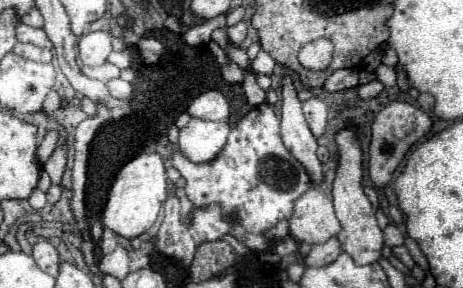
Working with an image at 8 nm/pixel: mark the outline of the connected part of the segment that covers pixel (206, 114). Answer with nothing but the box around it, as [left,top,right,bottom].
[189,91,229,121]

